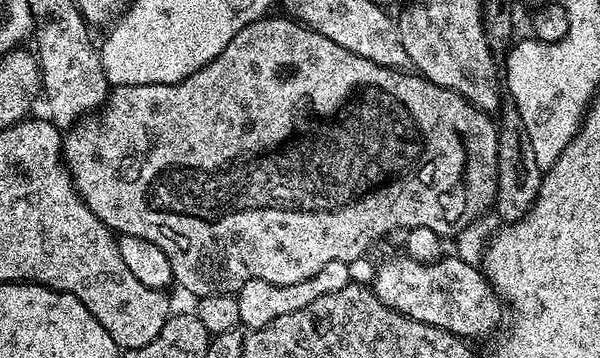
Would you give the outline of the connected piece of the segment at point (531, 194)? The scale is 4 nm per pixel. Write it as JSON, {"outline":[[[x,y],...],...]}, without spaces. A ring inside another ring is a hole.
{"outline":[[[509,98],[500,103],[497,113],[497,194],[493,212],[500,221],[516,224],[533,206],[539,197],[544,169],[537,166],[537,158],[533,155],[533,145],[529,142],[529,134],[525,134],[525,122],[517,106]]]}

